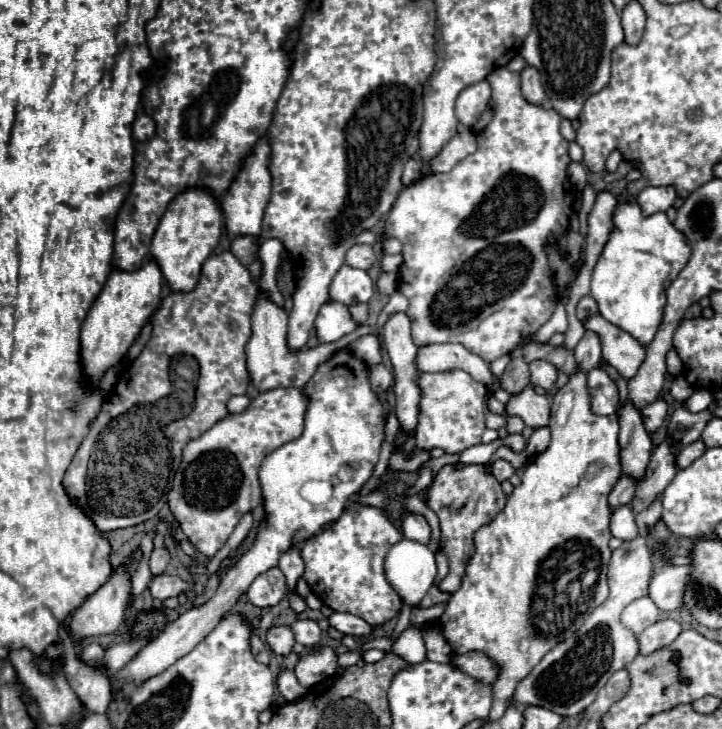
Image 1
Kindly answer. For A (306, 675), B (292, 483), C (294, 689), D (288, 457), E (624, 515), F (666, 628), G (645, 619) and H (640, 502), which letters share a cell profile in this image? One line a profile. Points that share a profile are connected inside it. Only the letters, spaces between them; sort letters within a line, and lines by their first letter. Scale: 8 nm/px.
A
B D
C
E
F
G
H

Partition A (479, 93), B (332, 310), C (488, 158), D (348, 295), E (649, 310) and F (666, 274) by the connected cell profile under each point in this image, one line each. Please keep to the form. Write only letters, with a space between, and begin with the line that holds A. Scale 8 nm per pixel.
A
B
C
D
E F

